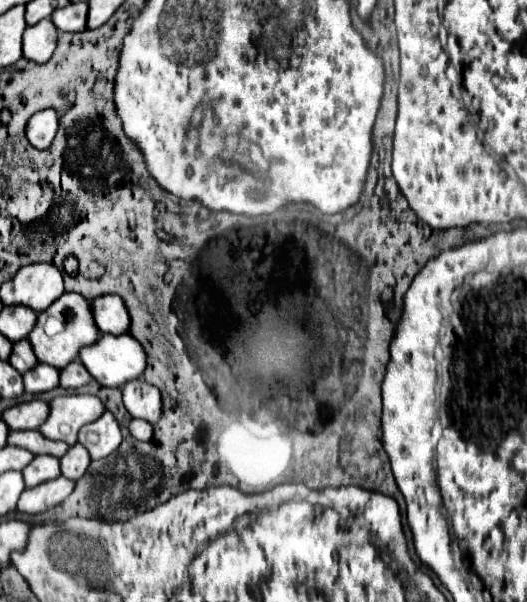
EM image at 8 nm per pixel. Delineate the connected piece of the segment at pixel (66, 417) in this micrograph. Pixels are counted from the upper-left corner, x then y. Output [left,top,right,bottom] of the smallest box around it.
[39,396,105,446]

